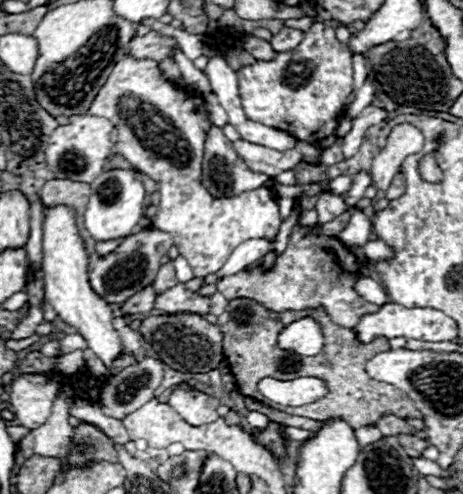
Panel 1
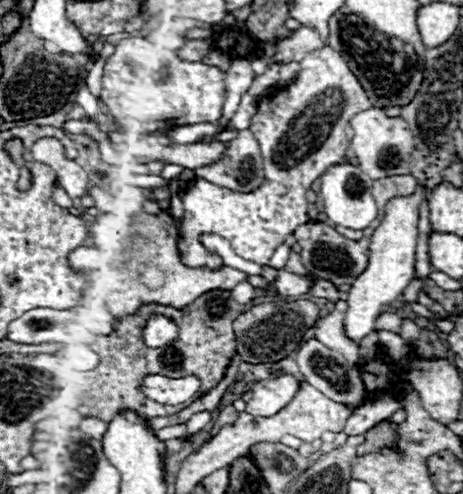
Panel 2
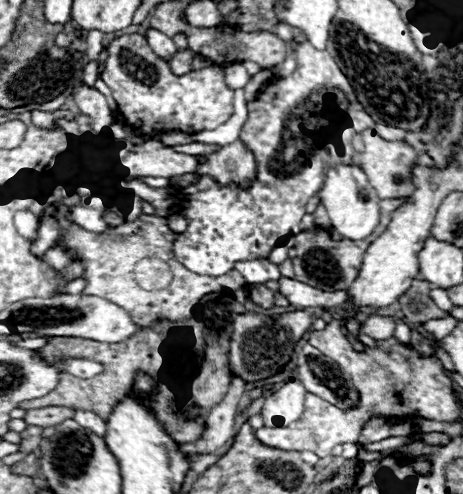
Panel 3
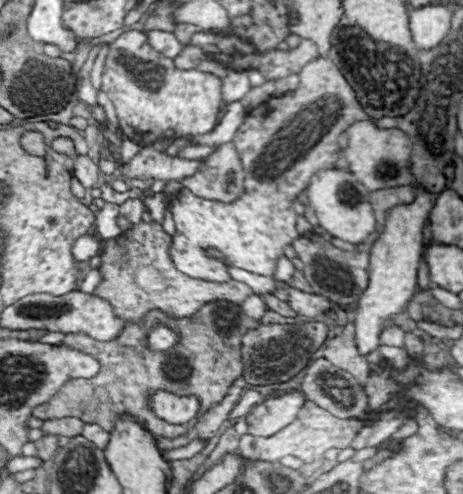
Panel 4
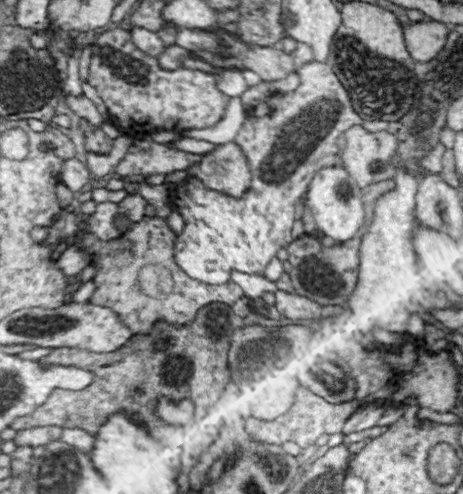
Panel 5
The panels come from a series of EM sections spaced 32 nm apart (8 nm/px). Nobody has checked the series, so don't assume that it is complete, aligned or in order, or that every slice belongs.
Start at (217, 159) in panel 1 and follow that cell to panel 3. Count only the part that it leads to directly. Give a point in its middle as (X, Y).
(234, 164)

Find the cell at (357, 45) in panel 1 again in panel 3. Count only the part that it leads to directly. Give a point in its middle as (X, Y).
(58, 6)

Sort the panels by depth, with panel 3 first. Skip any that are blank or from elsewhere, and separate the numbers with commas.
3, 5, 4, 2, 1

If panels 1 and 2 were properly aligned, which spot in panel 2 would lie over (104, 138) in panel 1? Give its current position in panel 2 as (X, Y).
(358, 133)

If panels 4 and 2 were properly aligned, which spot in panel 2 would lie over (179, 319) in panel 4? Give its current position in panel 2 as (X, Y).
(174, 314)

